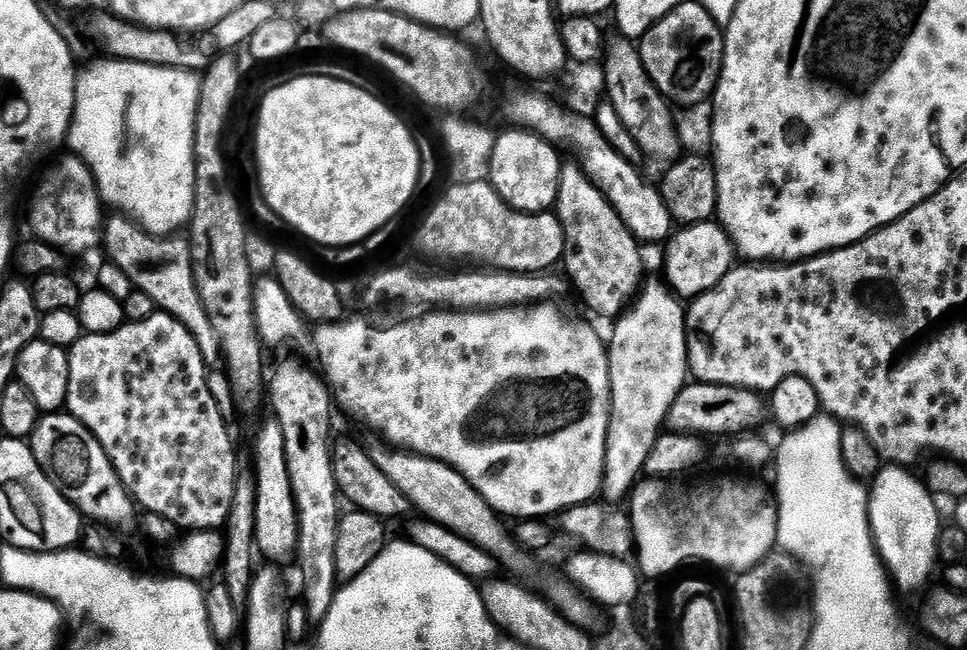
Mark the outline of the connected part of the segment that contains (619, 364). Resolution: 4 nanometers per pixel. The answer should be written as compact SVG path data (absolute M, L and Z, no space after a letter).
M663 279L650 280L627 309L629 312L617 322L612 340L610 336L606 344L612 387L612 417L606 438L602 496L612 504L620 504L623 500L625 503L631 497L633 488L645 471L647 458L667 425L674 398L678 398L690 380L685 305L673 295Z

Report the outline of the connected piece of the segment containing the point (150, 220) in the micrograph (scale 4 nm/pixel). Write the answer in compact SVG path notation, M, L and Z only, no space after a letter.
M104 58L101 64L92 64L76 77L76 105L72 111L72 124L68 128L67 147L72 147L80 161L92 171L96 189L100 191L101 201L109 209L131 218L146 232L161 238L176 234L180 227L187 225L192 219L194 202L196 201L196 151L194 150L194 134L196 133L196 115L200 101L201 77L186 68L159 68L153 64L139 64L129 60Z

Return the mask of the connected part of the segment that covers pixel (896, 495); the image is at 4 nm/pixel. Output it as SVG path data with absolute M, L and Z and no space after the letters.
M885 463L871 481L868 521L872 527L872 538L897 589L923 589L938 565L942 523L936 503L937 497L929 491L925 481L907 467Z

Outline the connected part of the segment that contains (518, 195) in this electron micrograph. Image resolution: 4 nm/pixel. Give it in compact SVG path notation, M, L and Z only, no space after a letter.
M527 130L500 132L492 155L490 183L511 208L519 212L546 212L556 207L562 159L547 140Z

